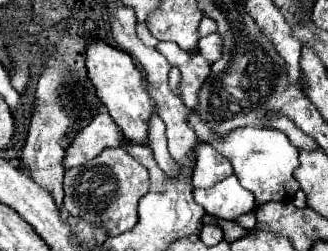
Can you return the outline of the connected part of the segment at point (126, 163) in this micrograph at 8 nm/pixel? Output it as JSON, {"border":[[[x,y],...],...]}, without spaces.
{"border":[[[105,149],[95,159],[87,161],[85,165],[73,167],[65,173],[63,189],[65,189],[65,209],[75,215],[83,217],[95,225],[103,223],[109,235],[119,235],[129,231],[137,223],[137,203],[147,193],[149,187],[149,173],[147,169],[127,153],[127,149]]]}

